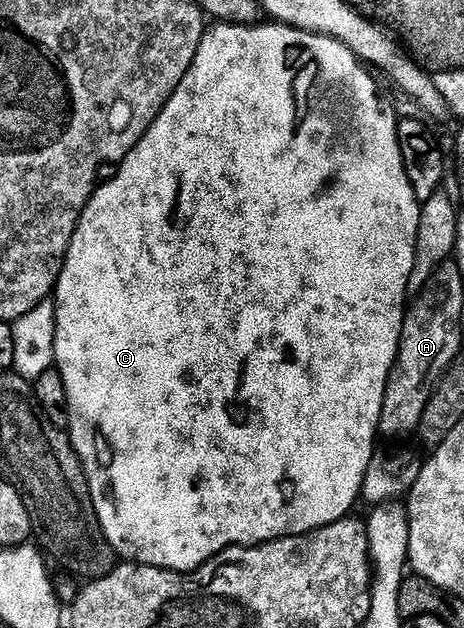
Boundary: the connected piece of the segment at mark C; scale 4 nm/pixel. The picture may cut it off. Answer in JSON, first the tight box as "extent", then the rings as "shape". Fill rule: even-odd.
{"extent":[53,23,422,575],"shape":[[[217,23],[217,24],[214,24],[214,25],[213,25],[213,26],[212,26],[212,28],[210,28],[210,29],[209,29],[209,30],[208,30],[208,32],[206,32],[206,34],[205,34],[205,38],[204,38],[204,39],[202,39],[202,41],[201,41],[201,42],[200,42],[200,43],[199,43],[199,51],[198,51],[198,52],[197,52],[197,54],[196,54],[196,55],[195,55],[195,63],[191,63],[191,71],[187,71],[187,75],[183,75],[183,83],[179,83],[179,87],[178,87],[178,88],[177,88],[177,90],[176,90],[176,91],[175,91],[175,95],[171,95],[171,99],[170,99],[170,100],[169,100],[169,101],[168,101],[168,102],[167,102],[167,104],[165,104],[165,106],[164,106],[164,107],[163,107],[163,111],[162,111],[162,112],[161,112],[161,114],[159,114],[159,115],[158,115],[158,116],[157,116],[157,118],[156,118],[156,119],[155,119],[155,123],[154,123],[154,124],[153,124],[153,125],[152,125],[152,127],[151,127],[151,128],[150,128],[150,129],[148,129],[148,130],[147,130],[147,131],[146,131],[146,133],[145,133],[145,134],[144,134],[144,135],[143,135],[143,139],[142,139],[142,140],[141,140],[141,141],[140,141],[140,143],[138,143],[138,144],[137,144],[137,145],[136,145],[136,146],[135,146],[135,148],[133,148],[133,150],[131,150],[131,151],[130,151],[130,153],[129,153],[129,154],[127,154],[127,155],[126,155],[126,157],[125,157],[125,159],[124,159],[124,161],[122,161],[122,162],[120,162],[120,164],[118,164],[118,165],[117,165],[117,166],[116,166],[116,169],[115,169],[115,172],[117,172],[117,174],[115,174],[115,175],[114,175],[114,177],[113,177],[113,178],[111,178],[111,179],[110,179],[110,181],[109,181],[109,182],[107,182],[107,183],[106,183],[106,185],[105,185],[105,186],[103,186],[103,187],[102,187],[102,189],[101,189],[101,186],[100,186],[100,188],[98,188],[98,189],[97,189],[97,190],[96,190],[96,192],[94,192],[94,194],[93,194],[93,196],[92,196],[92,197],[90,197],[90,199],[89,199],[89,204],[88,204],[88,205],[86,205],[86,207],[85,207],[85,210],[84,210],[84,211],[83,211],[83,215],[82,215],[82,216],[81,216],[81,221],[80,221],[80,223],[79,223],[79,224],[78,224],[78,225],[77,225],[77,230],[76,230],[76,231],[75,231],[75,235],[74,235],[74,236],[73,236],[73,238],[72,238],[72,239],[71,239],[71,247],[70,247],[70,248],[69,248],[69,250],[68,250],[68,251],[67,251],[67,255],[66,255],[66,256],[65,256],[65,266],[63,266],[63,267],[62,267],[62,268],[61,268],[61,274],[60,274],[60,275],[59,275],[59,279],[58,279],[58,280],[57,280],[57,288],[56,288],[56,290],[55,290],[55,316],[56,316],[56,319],[57,319],[57,322],[56,322],[56,323],[55,323],[55,355],[54,355],[54,356],[53,356],[53,359],[54,359],[54,362],[55,362],[55,368],[56,368],[56,370],[57,370],[57,372],[59,372],[59,373],[61,373],[61,374],[62,374],[62,375],[63,375],[63,387],[67,387],[67,403],[68,403],[68,404],[69,404],[69,432],[68,432],[68,435],[69,435],[69,439],[70,439],[70,441],[72,441],[72,443],[73,443],[73,449],[74,449],[74,451],[75,451],[75,452],[76,452],[76,453],[77,453],[77,454],[78,454],[78,455],[79,455],[79,459],[80,459],[80,460],[81,460],[81,466],[82,466],[82,467],[84,467],[84,468],[85,468],[85,474],[86,474],[86,475],[87,475],[87,483],[88,483],[88,484],[89,484],[89,490],[90,490],[90,491],[91,491],[91,499],[92,499],[92,500],[93,500],[93,502],[94,502],[94,503],[95,503],[95,511],[96,511],[96,512],[97,512],[97,518],[98,518],[98,519],[99,519],[99,523],[100,523],[100,524],[101,524],[101,529],[102,529],[102,530],[103,530],[103,531],[104,531],[104,533],[105,533],[105,538],[106,538],[106,539],[108,539],[108,540],[109,540],[109,546],[111,546],[111,548],[113,548],[113,549],[114,549],[114,551],[115,551],[115,552],[116,552],[116,554],[117,554],[117,556],[118,556],[118,558],[121,558],[121,559],[124,559],[124,560],[125,560],[125,561],[126,561],[126,562],[129,562],[129,563],[136,563],[136,564],[138,564],[138,565],[150,565],[150,566],[151,566],[151,567],[153,567],[153,568],[155,568],[155,569],[165,569],[165,570],[168,570],[168,571],[169,571],[169,572],[170,572],[170,573],[183,573],[183,574],[186,574],[186,575],[188,575],[188,574],[190,574],[190,573],[192,573],[192,572],[193,572],[193,570],[194,570],[194,569],[199,569],[199,568],[201,568],[201,566],[203,566],[203,565],[208,565],[208,563],[209,563],[209,561],[210,561],[210,559],[212,559],[212,558],[213,558],[213,557],[218,557],[218,556],[219,556],[219,555],[220,555],[220,553],[222,553],[222,552],[223,552],[223,550],[225,550],[225,549],[231,549],[231,548],[234,548],[234,547],[248,547],[248,546],[250,546],[250,545],[263,545],[263,544],[265,544],[265,542],[267,542],[267,541],[277,541],[277,540],[278,540],[278,539],[280,539],[280,538],[281,538],[281,537],[302,537],[302,536],[303,536],[303,535],[304,535],[304,534],[305,534],[305,533],[314,533],[314,532],[315,532],[315,530],[316,530],[316,529],[322,529],[322,528],[323,528],[323,527],[327,527],[327,526],[328,526],[328,525],[330,525],[330,524],[331,524],[331,523],[335,523],[335,522],[336,522],[336,521],[342,521],[342,519],[344,519],[344,518],[345,518],[345,517],[348,517],[348,516],[350,516],[350,514],[352,514],[352,513],[353,513],[353,512],[354,512],[354,510],[353,510],[353,504],[355,504],[355,503],[357,503],[357,504],[358,504],[358,501],[359,501],[359,498],[360,498],[360,497],[361,497],[361,485],[362,485],[362,484],[363,484],[363,483],[364,483],[364,479],[365,479],[365,474],[366,474],[366,473],[367,473],[367,471],[368,471],[368,467],[369,467],[369,465],[372,465],[372,464],[374,464],[374,461],[375,461],[375,457],[373,457],[373,444],[375,444],[375,443],[376,443],[376,444],[378,444],[378,441],[379,441],[379,434],[378,434],[378,432],[377,432],[377,424],[378,424],[378,423],[379,423],[379,415],[380,415],[380,414],[381,414],[381,412],[382,412],[382,411],[383,411],[383,395],[384,395],[384,394],[385,394],[385,388],[386,388],[386,387],[387,387],[387,379],[388,379],[388,378],[389,378],[389,376],[390,376],[390,375],[391,375],[391,371],[392,371],[392,370],[393,370],[393,364],[395,364],[395,363],[396,363],[396,361],[397,361],[397,349],[398,349],[398,347],[399,347],[399,346],[400,346],[400,345],[401,345],[401,330],[402,330],[402,329],[404,329],[404,327],[405,327],[405,319],[406,319],[406,316],[407,316],[407,305],[406,305],[406,309],[405,309],[405,292],[407,292],[407,291],[408,291],[408,289],[409,289],[409,281],[410,281],[410,282],[412,282],[412,281],[413,281],[413,280],[414,280],[414,275],[413,275],[413,268],[414,268],[414,267],[415,267],[415,243],[416,243],[416,242],[417,242],[417,232],[418,232],[418,231],[419,231],[419,219],[420,219],[420,218],[421,218],[421,207],[422,207],[422,202],[419,202],[419,201],[417,201],[417,200],[416,200],[416,199],[415,199],[415,191],[411,191],[411,183],[410,183],[410,182],[409,182],[409,180],[408,180],[408,179],[407,179],[407,171],[406,171],[406,170],[405,170],[405,168],[404,168],[404,167],[403,167],[403,155],[402,155],[402,154],[401,154],[401,152],[400,152],[400,151],[399,151],[399,139],[398,139],[398,138],[397,138],[397,127],[398,127],[398,124],[399,124],[399,117],[396,117],[396,115],[395,115],[395,114],[393,114],[393,113],[392,113],[392,111],[391,111],[391,110],[389,110],[389,109],[385,109],[385,105],[384,105],[384,103],[383,103],[383,102],[381,102],[381,101],[380,101],[380,99],[379,99],[379,98],[377,98],[377,85],[376,85],[376,83],[375,83],[375,82],[373,82],[373,77],[372,77],[372,75],[373,75],[373,76],[374,76],[374,74],[373,74],[373,73],[372,73],[372,72],[370,72],[370,70],[369,70],[369,69],[368,69],[368,68],[366,68],[366,66],[365,66],[365,65],[364,65],[364,64],[362,64],[362,62],[360,62],[360,61],[358,61],[358,59],[357,59],[357,56],[355,56],[355,54],[353,54],[353,53],[352,53],[352,52],[351,52],[351,50],[349,50],[349,48],[347,48],[347,47],[346,47],[346,46],[345,46],[345,45],[344,45],[344,44],[343,44],[343,43],[339,43],[339,42],[338,42],[338,41],[336,41],[336,40],[335,40],[335,38],[334,38],[334,37],[323,37],[323,36],[321,36],[321,34],[319,34],[319,33],[309,33],[309,32],[307,32],[307,31],[306,31],[306,29],[294,29],[294,28],[293,28],[293,26],[292,26],[292,25],[282,25],[282,24],[280,24],[280,23],[268,23],[268,24],[269,24],[269,25],[261,25],[261,24],[262,24],[262,23],[254,23],[254,24],[252,24],[252,25],[226,25],[226,24],[224,24],[224,23]]]}

